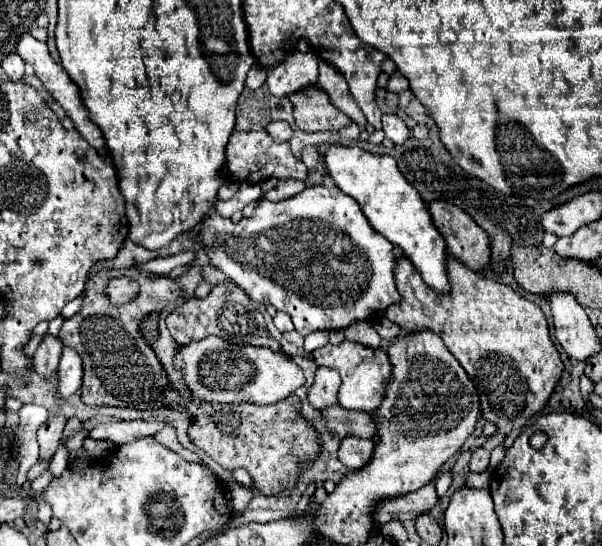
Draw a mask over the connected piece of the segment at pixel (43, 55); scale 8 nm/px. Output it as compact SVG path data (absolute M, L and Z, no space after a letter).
M24 32L24 36L18 40L16 54L18 54L18 56L22 56L22 60L24 60L24 62L32 64L34 72L38 74L38 78L44 82L44 86L46 86L46 88L48 88L48 92L56 98L56 102L58 102L58 104L62 104L62 108L64 108L64 110L68 112L68 116L72 118L74 128L76 128L76 130L78 130L78 132L80 132L80 134L88 140L88 144L90 144L90 146L94 146L98 152L106 154L106 158L110 158L110 156L108 156L108 150L106 150L106 146L104 146L102 132L96 128L96 124L94 124L92 120L88 120L88 110L86 110L86 106L82 106L80 92L78 92L76 84L68 78L68 74L62 70L62 66L60 66L58 62L54 62L54 60L52 60L52 56L50 56L50 52L48 52L48 48L46 48L46 42L40 42L40 40L36 40L30 32Z

